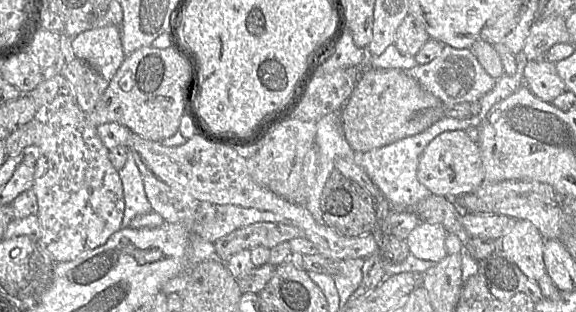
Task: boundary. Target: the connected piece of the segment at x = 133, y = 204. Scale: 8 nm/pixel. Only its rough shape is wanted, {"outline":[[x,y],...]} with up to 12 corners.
{"outline":[[129,150],[118,170],[125,201],[122,228],[154,211]]}

